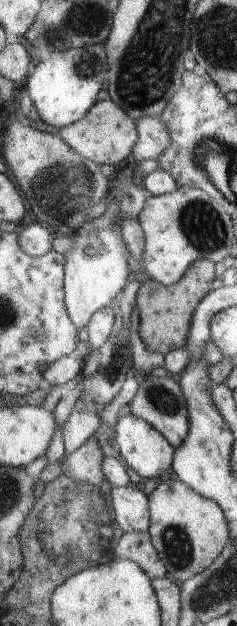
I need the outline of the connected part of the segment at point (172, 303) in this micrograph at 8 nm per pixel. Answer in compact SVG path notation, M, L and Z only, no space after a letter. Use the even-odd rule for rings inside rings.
M210 259L196 261L183 280L176 285L164 285L149 278L143 283L139 295L141 313L140 335L150 352L160 352L167 356L171 351L186 348L192 331L196 311L203 299L218 286L216 262Z

